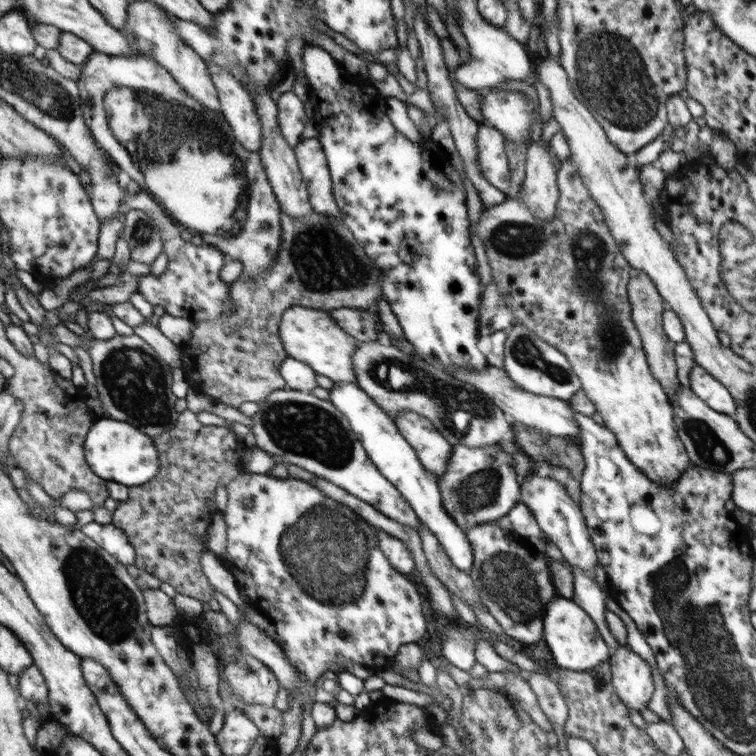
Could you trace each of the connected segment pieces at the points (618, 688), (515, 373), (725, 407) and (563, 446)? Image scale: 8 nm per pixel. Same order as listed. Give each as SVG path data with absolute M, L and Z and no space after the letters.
M627 645L611 651L611 678L618 699L628 708L646 710L654 693L649 664Z
M524 325L512 326L507 330L502 368L520 388L532 394L551 396L568 402L582 389L581 380L564 353L534 335L534 332Z
M700 365L691 368L691 389L710 407L720 414L733 416L736 410L735 400L729 390L715 376L708 374Z
M512 421L512 439L530 458L532 473L549 476L549 466L562 466L570 475L580 477L584 472L584 459L580 443L556 436L546 438L537 430Z

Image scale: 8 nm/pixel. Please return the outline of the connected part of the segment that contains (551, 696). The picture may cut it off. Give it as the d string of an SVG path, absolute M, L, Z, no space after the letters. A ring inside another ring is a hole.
M529 672L529 674L528 682L531 690L536 694L538 705L550 720L557 737L562 739L565 736L564 724L569 714L568 705L566 705L562 693L556 686L556 682L552 682L550 676L542 674L542 672Z

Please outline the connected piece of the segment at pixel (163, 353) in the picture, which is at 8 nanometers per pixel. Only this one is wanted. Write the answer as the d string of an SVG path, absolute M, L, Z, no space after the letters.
M146 320L146 323L140 327L134 327L134 334L146 341L157 353L161 360L169 364L173 368L183 368L183 354L179 345L170 341L160 328L152 326Z

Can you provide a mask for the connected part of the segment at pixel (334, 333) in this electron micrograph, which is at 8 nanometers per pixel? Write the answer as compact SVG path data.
M296 305L281 314L280 341L288 357L306 363L317 374L323 374L334 383L356 383L353 372L353 350L359 346L354 338L342 331L328 311Z

